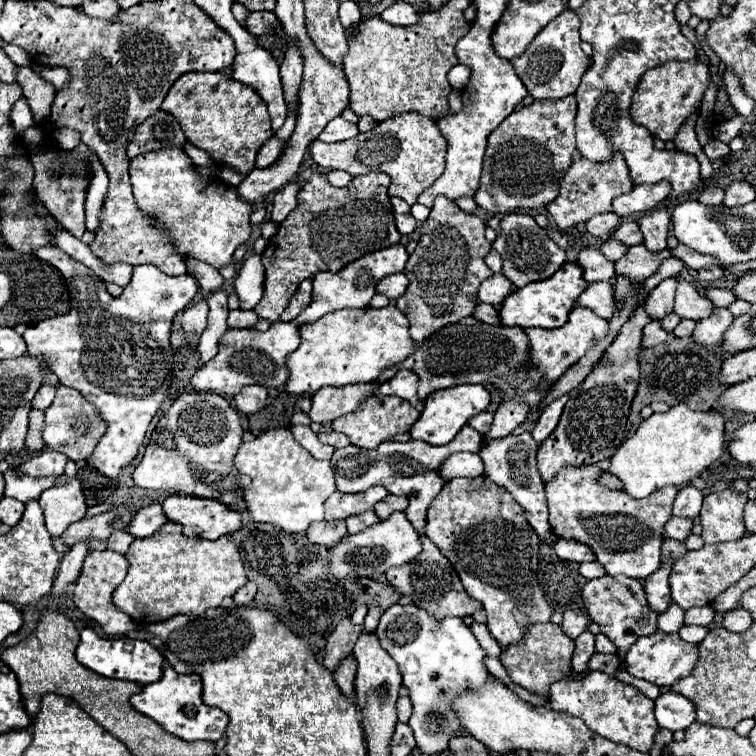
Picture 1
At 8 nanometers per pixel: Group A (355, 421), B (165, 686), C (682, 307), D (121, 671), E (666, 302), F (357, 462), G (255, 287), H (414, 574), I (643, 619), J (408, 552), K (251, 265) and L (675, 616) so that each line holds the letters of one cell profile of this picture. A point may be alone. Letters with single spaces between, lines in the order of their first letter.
A
B
C
D
E
F
G K
H
I
J
L

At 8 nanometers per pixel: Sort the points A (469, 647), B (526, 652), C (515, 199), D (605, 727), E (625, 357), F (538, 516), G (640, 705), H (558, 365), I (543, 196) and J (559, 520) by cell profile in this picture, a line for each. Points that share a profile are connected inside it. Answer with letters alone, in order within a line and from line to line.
A
B
C I
D G
E
F
H
J

